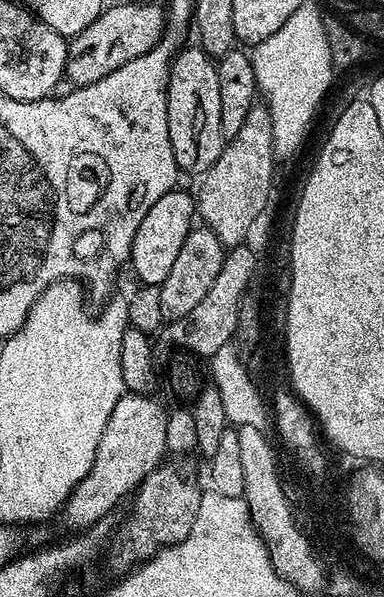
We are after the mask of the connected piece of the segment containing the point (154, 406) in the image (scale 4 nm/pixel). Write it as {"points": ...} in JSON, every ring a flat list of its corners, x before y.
{"points":[[125,392,114,403,110,419,106,419,106,431,98,439,98,451,86,479,82,479,68,496,62,518,78,531,88,531,91,525,102,520,120,500,131,498,136,488,165,460,169,452,166,443,166,425,169,415,153,396]]}

